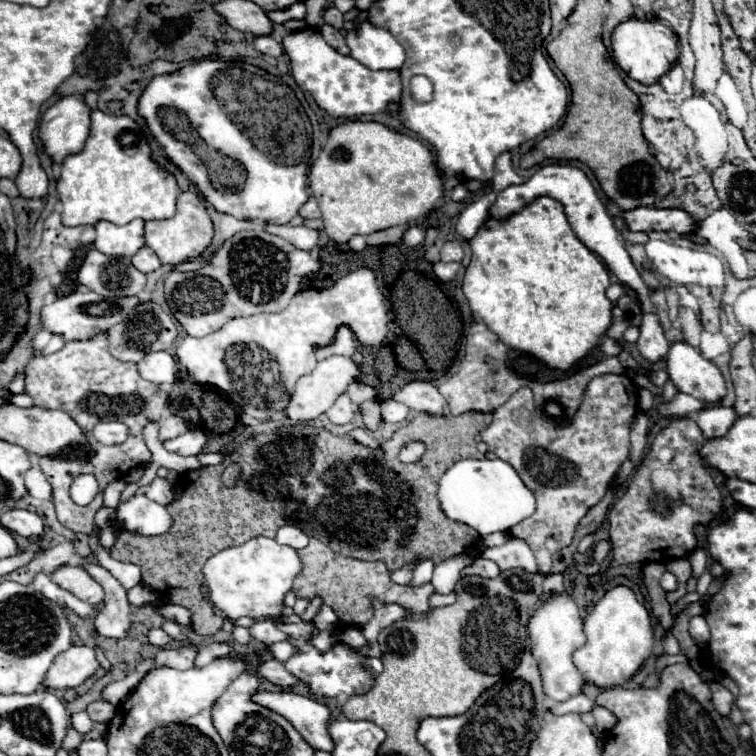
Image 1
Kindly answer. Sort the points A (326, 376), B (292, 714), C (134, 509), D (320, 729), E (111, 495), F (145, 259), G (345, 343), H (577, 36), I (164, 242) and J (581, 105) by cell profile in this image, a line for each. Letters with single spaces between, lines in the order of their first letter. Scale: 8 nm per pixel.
A
B D
C
E
F
G
H J
I

